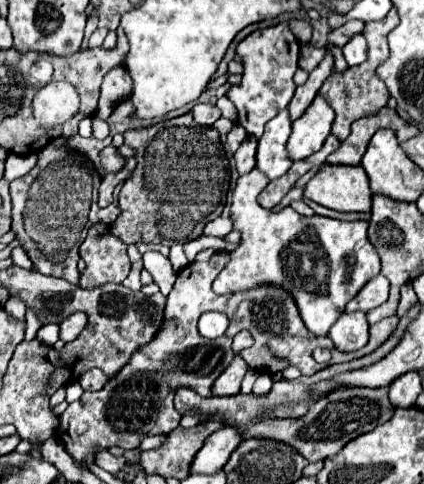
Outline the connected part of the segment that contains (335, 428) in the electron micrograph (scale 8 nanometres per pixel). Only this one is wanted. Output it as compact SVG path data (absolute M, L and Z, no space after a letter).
M279 381L273 383L273 389L267 395L233 395L233 397L201 397L193 389L181 387L175 393L175 409L181 415L203 415L205 421L223 415L225 427L237 427L243 439L281 439L281 443L289 443L293 449L301 451L309 463L323 461L335 455L347 441L363 435L377 425L385 423L393 415L393 405L389 403L385 387L337 387L337 391L329 391L325 399L317 399L313 407L301 419L277 419L265 415L269 407L285 405L285 403L301 403L305 399L305 391L311 385L299 381Z

